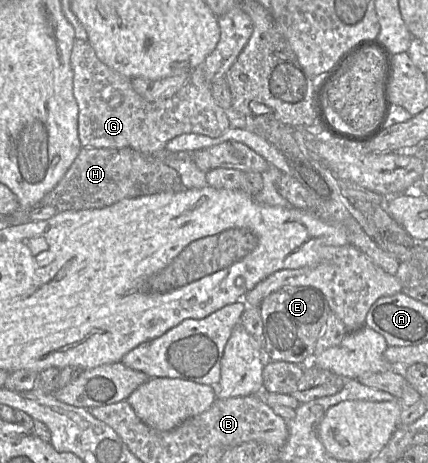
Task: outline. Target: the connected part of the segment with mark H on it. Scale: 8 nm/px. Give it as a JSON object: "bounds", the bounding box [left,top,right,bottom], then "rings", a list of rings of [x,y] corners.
{"bounds":[37,147,187,211],"rings":[[[130,147],[81,148],[60,181],[44,195],[37,205],[49,205],[62,211],[98,209],[125,198],[135,198],[162,192],[187,189],[180,175],[163,163],[157,155],[144,155]]]}

